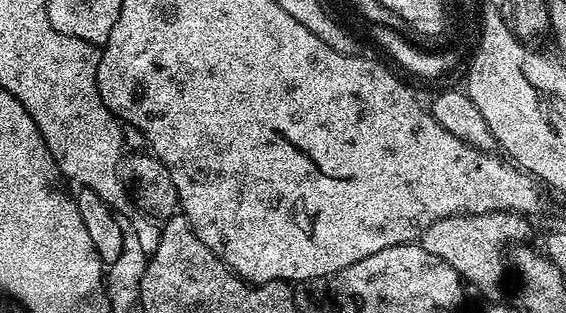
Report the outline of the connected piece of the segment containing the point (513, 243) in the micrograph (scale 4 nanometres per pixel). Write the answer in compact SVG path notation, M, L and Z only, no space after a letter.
M496 210L486 214L455 214L452 218L435 220L420 236L419 244L431 256L451 264L466 283L478 286L485 294L493 294L501 286L501 277L507 270L507 251L524 243L529 234L530 219L523 214Z

